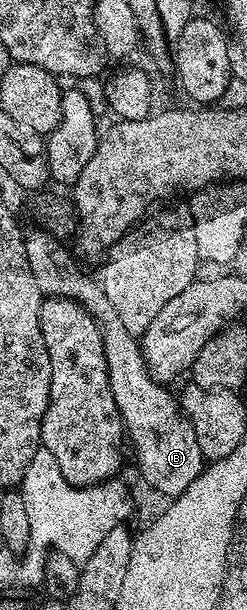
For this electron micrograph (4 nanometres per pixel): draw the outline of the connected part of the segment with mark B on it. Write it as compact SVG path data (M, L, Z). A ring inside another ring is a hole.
M41 229L27 230L24 238L26 240L26 252L28 253L28 265L32 265L32 277L36 277L36 285L41 289L43 296L50 297L60 293L63 299L75 299L83 309L87 311L98 323L102 330L102 341L104 343L104 361L106 362L106 373L108 385L112 389L112 397L116 401L116 409L121 417L125 430L128 432L128 441L134 445L134 455L138 458L138 471L146 483L151 483L160 494L165 497L177 497L200 477L204 470L204 458L196 441L196 432L182 412L182 406L176 398L175 392L170 392L163 384L157 383L146 372L146 363L142 360L142 348L134 331L124 329L120 317L116 317L116 309L108 301L101 282L90 275L85 275L78 268L79 260L65 247L66 243L56 235L49 235Z

